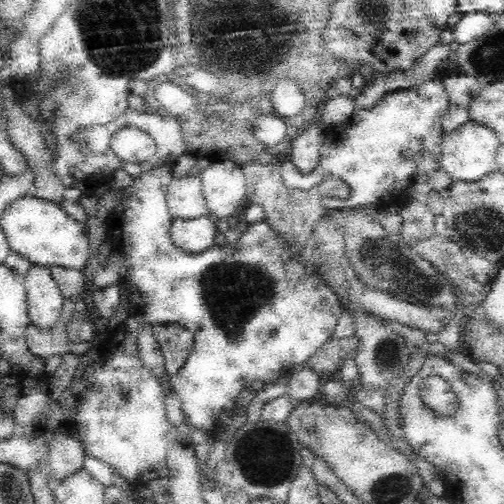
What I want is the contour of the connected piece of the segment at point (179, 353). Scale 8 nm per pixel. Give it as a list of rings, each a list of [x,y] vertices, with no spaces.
[[[154,324],[152,331],[158,339],[165,358],[168,376],[175,375],[184,366],[194,346],[194,334],[185,327],[168,324]]]

